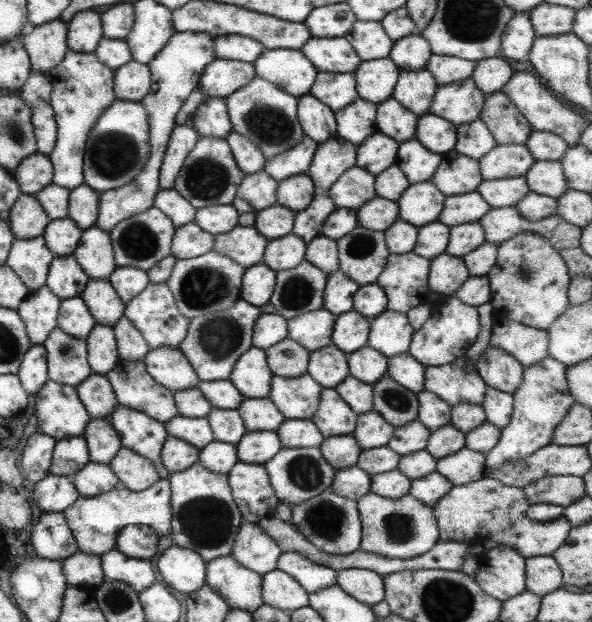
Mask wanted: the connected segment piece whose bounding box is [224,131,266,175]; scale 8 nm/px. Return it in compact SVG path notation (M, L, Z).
M231 131L224 139L227 141L231 155L233 155L241 173L244 175L255 174L263 170L266 159L245 136Z

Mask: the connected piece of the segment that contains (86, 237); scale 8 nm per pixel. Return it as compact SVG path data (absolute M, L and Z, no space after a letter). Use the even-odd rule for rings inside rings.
M95 226L82 230L80 241L71 255L89 279L106 279L116 267L108 233Z

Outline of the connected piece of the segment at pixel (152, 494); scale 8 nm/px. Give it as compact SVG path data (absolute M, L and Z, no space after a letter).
M159 479L148 489L127 490L124 486L115 486L106 493L93 497L79 497L62 516L75 539L78 550L85 554L100 555L109 552L115 546L118 532L124 526L145 525L156 535L168 535L172 513L170 510L170 484L168 479Z

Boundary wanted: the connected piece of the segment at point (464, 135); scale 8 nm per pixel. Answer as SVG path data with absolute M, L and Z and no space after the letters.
M473 119L469 123L456 126L455 150L463 156L478 161L496 145L489 129L483 121Z

